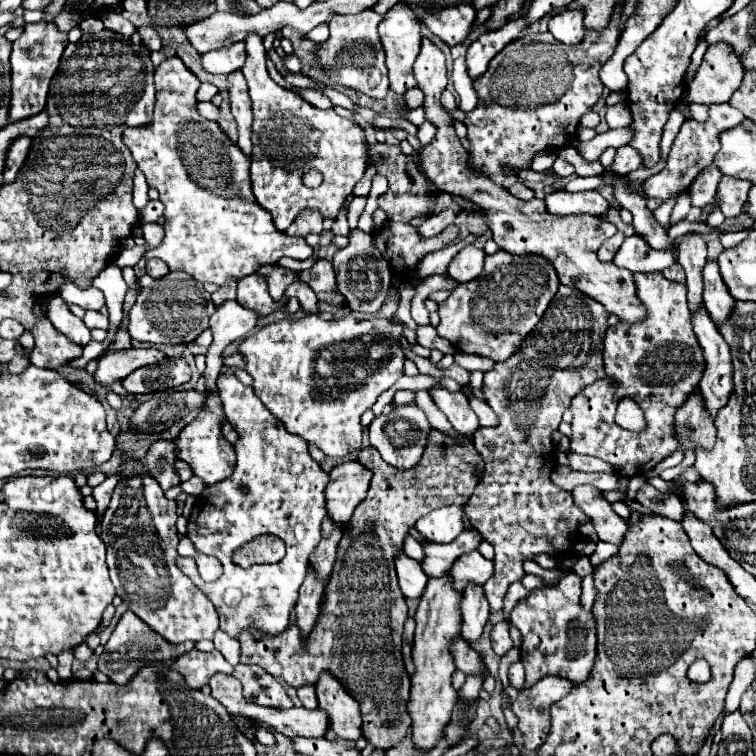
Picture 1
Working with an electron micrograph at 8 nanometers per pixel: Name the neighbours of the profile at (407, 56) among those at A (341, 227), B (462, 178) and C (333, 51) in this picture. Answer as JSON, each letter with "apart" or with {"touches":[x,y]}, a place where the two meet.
{"A":"apart","B":{"touches":[415,61]},"C":{"touches":[384,54]}}

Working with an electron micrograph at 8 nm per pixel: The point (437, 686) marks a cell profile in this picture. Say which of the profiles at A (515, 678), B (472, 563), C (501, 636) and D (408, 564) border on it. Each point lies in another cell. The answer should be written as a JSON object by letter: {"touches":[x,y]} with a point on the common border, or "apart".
{"A":"apart","B":{"touches":[453,581]},"C":"apart","D":{"touches":[425,587]}}

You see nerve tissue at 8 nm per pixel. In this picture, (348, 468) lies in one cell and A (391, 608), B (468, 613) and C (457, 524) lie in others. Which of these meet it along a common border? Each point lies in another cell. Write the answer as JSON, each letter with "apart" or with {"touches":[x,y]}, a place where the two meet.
{"A":{"touches":[369,483]},"B":"apart","C":"apart"}

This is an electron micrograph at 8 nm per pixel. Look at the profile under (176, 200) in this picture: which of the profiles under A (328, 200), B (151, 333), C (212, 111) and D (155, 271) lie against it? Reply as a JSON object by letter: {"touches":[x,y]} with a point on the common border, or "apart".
{"A":{"touches":[258,202]},"B":{"touches":[182,273]},"C":{"touches":[203,116]},"D":{"touches":[161,260]}}

